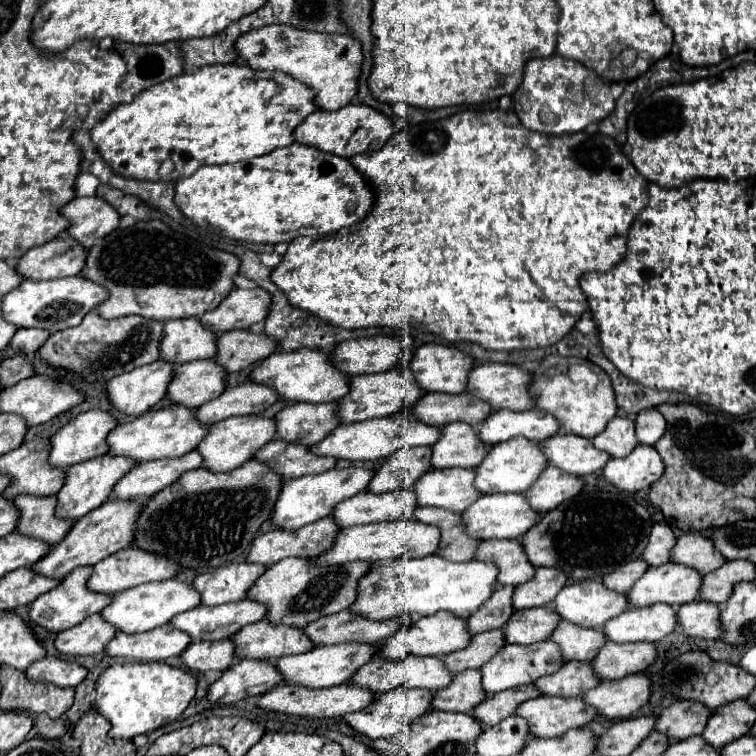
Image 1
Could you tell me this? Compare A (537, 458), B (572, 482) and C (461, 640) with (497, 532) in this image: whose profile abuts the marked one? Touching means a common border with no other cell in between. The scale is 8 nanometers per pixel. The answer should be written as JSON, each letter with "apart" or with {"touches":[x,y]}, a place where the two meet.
{"A":{"touches":[504,492]},"B":{"touches":[530,504]},"C":"apart"}

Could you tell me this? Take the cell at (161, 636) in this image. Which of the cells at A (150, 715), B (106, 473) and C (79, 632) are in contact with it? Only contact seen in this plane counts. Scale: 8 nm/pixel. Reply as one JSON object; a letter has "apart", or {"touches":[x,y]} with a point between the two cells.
{"A":{"touches":[141,661]},"B":"apart","C":{"touches":[110,641]}}

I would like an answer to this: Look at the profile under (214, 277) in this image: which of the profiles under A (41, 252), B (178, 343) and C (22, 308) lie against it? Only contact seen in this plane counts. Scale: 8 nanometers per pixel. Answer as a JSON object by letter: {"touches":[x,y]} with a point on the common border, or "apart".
{"A":{"touches":[85,262]},"B":{"touches":[181,318]},"C":{"touches":[99,283]}}

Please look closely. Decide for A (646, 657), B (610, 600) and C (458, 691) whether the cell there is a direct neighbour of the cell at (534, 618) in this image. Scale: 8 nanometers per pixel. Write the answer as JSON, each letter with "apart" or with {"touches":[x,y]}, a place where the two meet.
{"A":"apart","B":{"touches":[556,612]},"C":"apart"}

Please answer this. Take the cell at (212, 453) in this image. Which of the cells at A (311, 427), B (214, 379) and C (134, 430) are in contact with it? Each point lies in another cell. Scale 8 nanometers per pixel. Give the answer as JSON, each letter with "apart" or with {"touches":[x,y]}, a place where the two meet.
{"A":{"touches":[276,426]},"B":"apart","C":{"touches":[203,438]}}

